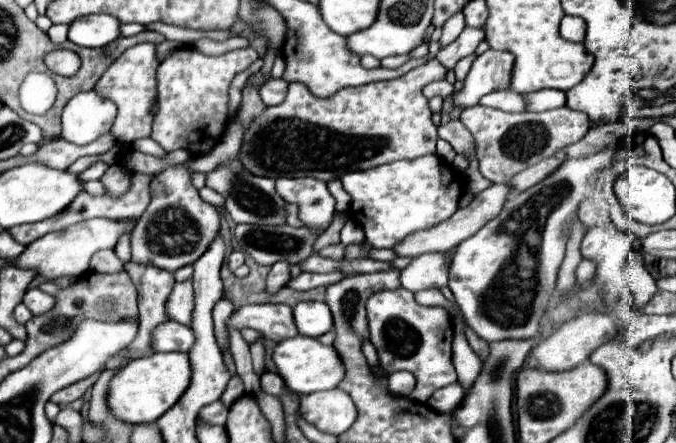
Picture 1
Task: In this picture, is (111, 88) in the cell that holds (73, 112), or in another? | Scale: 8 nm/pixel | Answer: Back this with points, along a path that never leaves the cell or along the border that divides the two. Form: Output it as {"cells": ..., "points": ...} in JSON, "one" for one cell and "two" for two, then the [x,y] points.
{"cells":"two","points":[[93,90],[97,94],[99,94],[101,98],[110,100],[117,107],[117,117],[113,122],[110,133]]}

